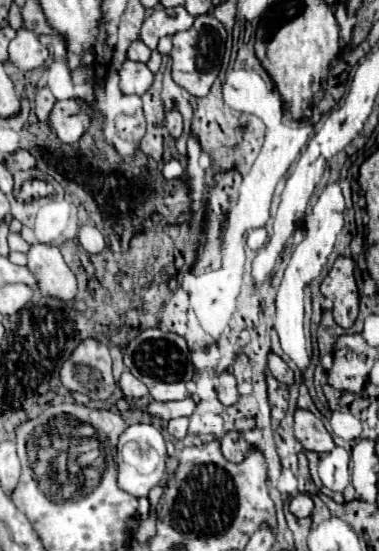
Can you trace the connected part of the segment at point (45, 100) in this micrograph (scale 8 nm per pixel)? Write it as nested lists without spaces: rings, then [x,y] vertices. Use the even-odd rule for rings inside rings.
[[[45,87],[45,89],[37,89],[37,95],[35,95],[35,115],[41,123],[47,123],[47,113],[51,113],[51,109],[55,107],[55,97],[53,93]]]

